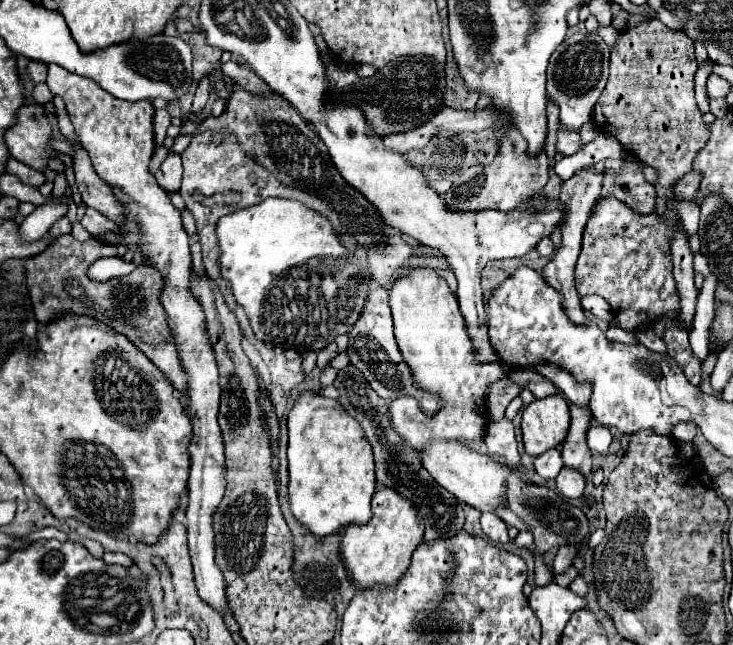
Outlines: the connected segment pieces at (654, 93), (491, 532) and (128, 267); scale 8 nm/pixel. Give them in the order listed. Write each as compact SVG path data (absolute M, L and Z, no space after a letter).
M660 19L642 21L636 27L620 31L618 41L612 47L612 55L610 55L610 81L608 81L606 89L602 91L602 95L594 107L594 115L592 115L592 121L598 131L604 131L604 133L616 137L628 153L634 153L642 163L650 165L658 173L658 179L654 183L656 197L658 197L656 215L674 227L674 231L670 235L670 251L672 251L672 263L674 263L672 273L674 273L674 279L676 279L676 285L680 291L680 305L682 305L678 321L684 323L686 327L692 325L696 297L698 297L698 289L694 287L694 269L692 269L694 255L688 245L688 233L680 227L680 215L674 209L668 209L668 203L678 199L674 195L674 185L680 181L680 177L684 177L692 169L694 157L706 145L706 141L710 137L708 129L706 129L708 125L704 125L702 113L694 101L694 73L696 73L694 41L686 33L676 33L676 31L668 29Z
M482 513L482 531L486 537L490 537L494 543L508 543L510 537L508 537L508 525L500 519L500 517L494 517L492 513Z
M116 257L98 259L88 267L88 277L90 277L90 281L104 283L110 279L120 279L120 277L128 275L132 269L134 269L134 263L128 263L124 259L116 259Z

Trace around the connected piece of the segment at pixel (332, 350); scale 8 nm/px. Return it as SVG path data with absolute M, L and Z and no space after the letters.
M330 343L330 345L326 345L320 353L318 353L318 369L322 371L322 369L326 369L328 367L328 363L334 359L338 355L338 349L336 349L336 343Z

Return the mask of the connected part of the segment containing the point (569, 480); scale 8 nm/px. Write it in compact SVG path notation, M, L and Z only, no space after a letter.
M564 467L558 477L556 477L556 487L558 491L568 497L568 499L576 499L582 495L584 491L584 485L586 485L586 479L582 473L578 473L576 469L570 469L570 467Z

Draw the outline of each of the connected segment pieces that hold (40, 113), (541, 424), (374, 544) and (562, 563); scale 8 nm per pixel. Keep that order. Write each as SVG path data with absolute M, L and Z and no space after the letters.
M36 101L24 105L18 111L16 125L6 131L6 143L12 157L42 173L48 169L48 161L54 157L50 139L52 125L46 117L44 107Z
M562 395L536 399L522 411L522 437L528 455L538 457L566 439L570 427L568 401Z
M382 487L372 499L372 519L366 525L348 525L342 535L342 561L360 587L384 583L396 585L406 573L412 551L422 543L424 519L418 509L390 487Z
M562 545L560 549L558 549L558 553L556 553L556 557L554 557L554 571L558 573L558 571L564 571L564 569L568 569L570 565L572 565L572 559L576 557L576 553L578 553L578 545Z

